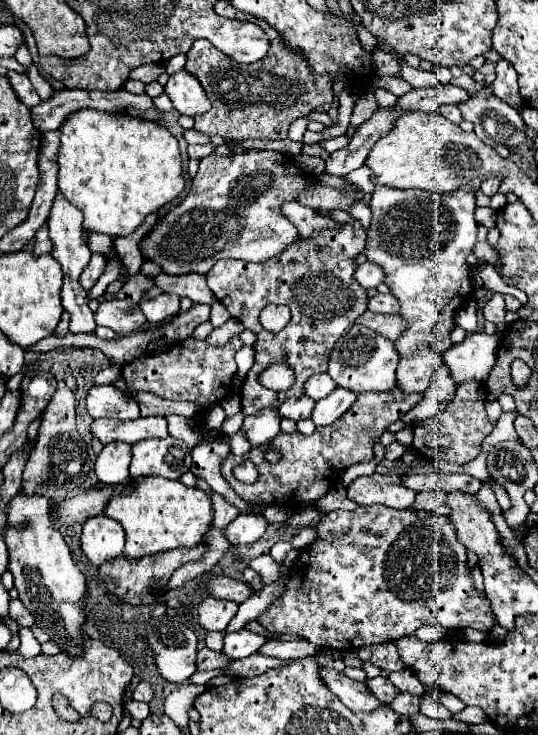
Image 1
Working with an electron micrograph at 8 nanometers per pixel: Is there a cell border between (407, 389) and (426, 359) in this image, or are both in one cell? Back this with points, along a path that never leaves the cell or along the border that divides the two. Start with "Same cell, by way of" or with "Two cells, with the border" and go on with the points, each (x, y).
Same cell, by way of (407, 385)

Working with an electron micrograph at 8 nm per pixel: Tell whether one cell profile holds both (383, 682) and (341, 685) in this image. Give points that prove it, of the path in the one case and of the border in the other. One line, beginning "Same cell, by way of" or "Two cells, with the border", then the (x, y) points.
Two cells, with the border (366, 682), (366, 685), (368, 686), (368, 689), (372, 691), (373, 696), (376, 696), (377, 700), (383, 701), (385, 704), (388, 705)

